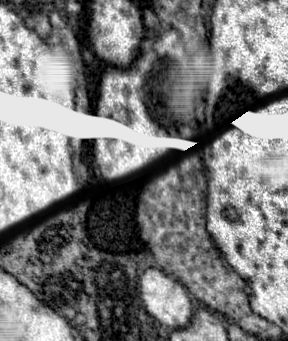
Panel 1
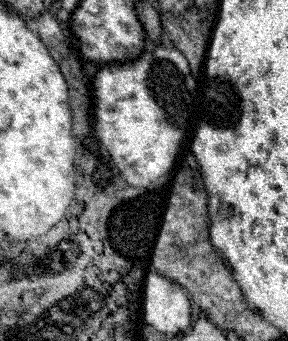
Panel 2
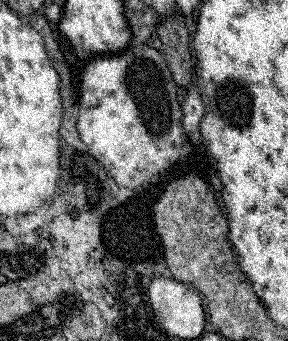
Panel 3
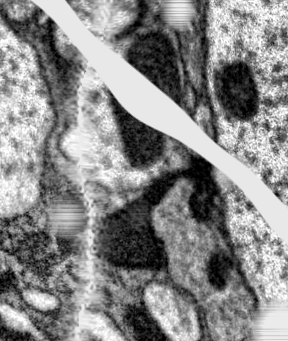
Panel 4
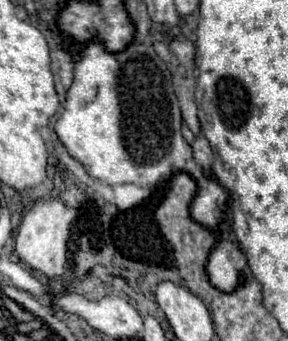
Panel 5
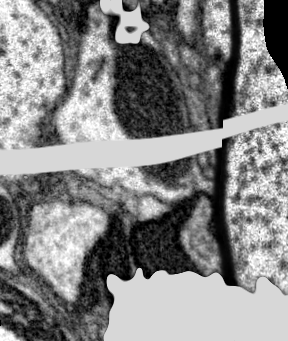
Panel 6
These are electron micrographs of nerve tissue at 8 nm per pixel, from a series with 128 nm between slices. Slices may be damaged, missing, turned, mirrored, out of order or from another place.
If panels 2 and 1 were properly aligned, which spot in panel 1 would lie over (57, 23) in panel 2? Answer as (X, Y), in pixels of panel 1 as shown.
(60, 21)

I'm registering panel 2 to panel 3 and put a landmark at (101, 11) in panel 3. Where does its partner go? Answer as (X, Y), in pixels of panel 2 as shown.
(112, 13)

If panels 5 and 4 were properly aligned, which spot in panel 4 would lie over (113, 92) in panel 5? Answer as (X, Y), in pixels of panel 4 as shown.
(103, 99)

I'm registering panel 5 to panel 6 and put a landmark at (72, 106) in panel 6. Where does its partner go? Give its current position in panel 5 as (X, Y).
(65, 120)

